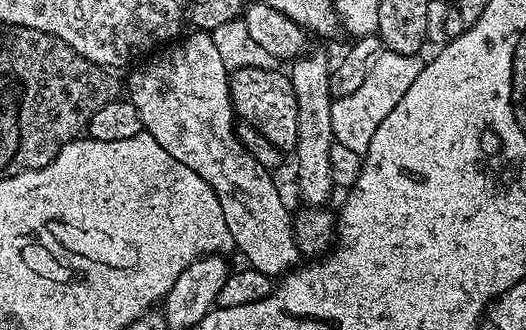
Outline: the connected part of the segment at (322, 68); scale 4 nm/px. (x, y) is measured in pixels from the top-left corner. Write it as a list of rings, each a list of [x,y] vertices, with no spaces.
[[[301,54],[291,60],[290,78],[294,85],[294,97],[298,101],[298,125],[296,126],[296,191],[300,194],[300,203],[310,207],[323,207],[328,203],[327,199],[334,192],[334,186],[330,171],[330,149],[334,142],[332,138],[332,126],[330,125],[330,109],[332,108],[332,94],[328,88],[328,76],[330,74],[330,63],[324,55]]]

